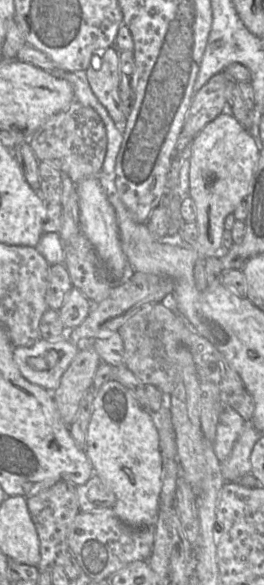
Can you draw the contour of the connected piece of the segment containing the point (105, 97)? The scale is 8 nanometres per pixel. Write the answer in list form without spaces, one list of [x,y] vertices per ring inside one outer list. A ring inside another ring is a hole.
[[[109,47],[96,52],[83,74],[116,126],[124,132],[129,115],[124,113],[119,94],[120,61],[118,51],[113,47]]]

